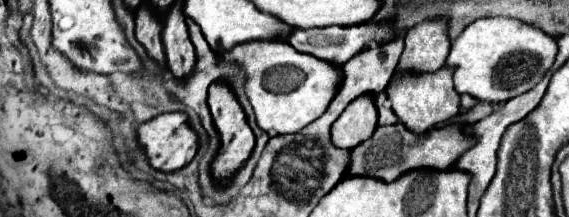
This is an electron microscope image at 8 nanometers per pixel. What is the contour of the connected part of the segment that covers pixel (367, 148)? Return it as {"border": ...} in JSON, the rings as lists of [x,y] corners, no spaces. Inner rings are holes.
{"border":[[[393,124],[393,126],[379,126],[369,140],[355,146],[351,152],[351,164],[347,174],[351,176],[371,176],[371,178],[385,178],[385,182],[395,180],[399,174],[415,168],[435,168],[447,170],[455,160],[471,148],[471,136],[467,136],[467,124],[449,124],[443,128],[431,128],[431,132],[415,134],[407,126]]]}

